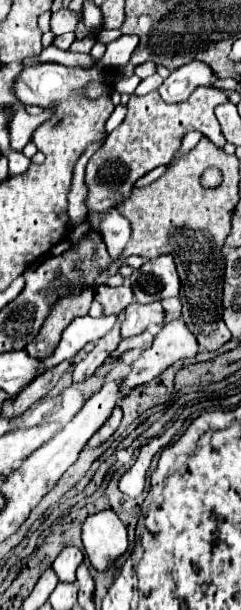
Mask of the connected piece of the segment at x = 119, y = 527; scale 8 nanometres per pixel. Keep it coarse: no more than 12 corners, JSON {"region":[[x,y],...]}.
{"region":[[114,511],[82,525],[84,553],[108,569],[128,549],[128,529]]}

